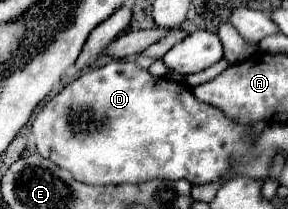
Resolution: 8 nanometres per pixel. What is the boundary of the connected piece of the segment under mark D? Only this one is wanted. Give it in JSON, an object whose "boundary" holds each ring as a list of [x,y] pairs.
{"boundary":[[[111,61],[91,69],[59,95],[55,95],[33,119],[33,137],[37,151],[71,171],[73,179],[89,185],[121,185],[141,183],[147,179],[187,179],[189,183],[211,183],[229,173],[237,157],[245,157],[245,145],[255,137],[247,135],[247,127],[231,123],[219,109],[199,103],[189,85],[181,85],[167,77],[153,77],[147,69],[139,69],[133,61]]]}

